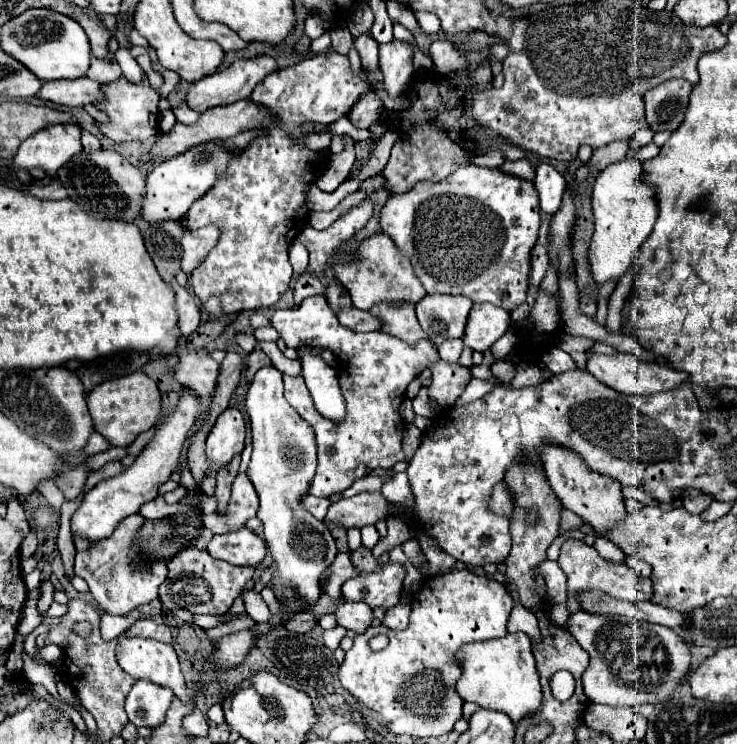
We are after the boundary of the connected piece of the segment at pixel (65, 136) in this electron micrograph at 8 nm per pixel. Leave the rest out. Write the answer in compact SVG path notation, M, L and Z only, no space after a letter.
M75 122L43 128L27 138L15 154L15 168L41 168L47 176L55 176L57 170L69 162L73 154L79 154L81 126Z

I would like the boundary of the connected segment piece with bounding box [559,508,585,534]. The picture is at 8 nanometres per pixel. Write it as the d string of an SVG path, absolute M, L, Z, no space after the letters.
M561 510L561 524L559 524L559 532L561 534L565 534L565 532L569 532L569 530L575 530L575 528L579 528L579 526L583 526L585 522L579 518L579 516L575 516L573 512L569 512L569 510Z

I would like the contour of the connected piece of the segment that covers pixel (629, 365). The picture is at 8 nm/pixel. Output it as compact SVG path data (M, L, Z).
M595 354L589 358L587 362L587 370L597 376L599 382L615 388L621 394L637 394L637 396L647 396L647 394L657 394L657 392L665 392L669 388L675 388L677 384L681 384L683 380L687 380L687 376L681 376L681 372L673 372L669 366L665 364L655 364L655 362L643 362L633 354L613 354L613 356L605 356L605 354Z

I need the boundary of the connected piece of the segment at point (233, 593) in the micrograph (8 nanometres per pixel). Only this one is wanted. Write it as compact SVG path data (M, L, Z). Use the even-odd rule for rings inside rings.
M187 548L179 556L175 556L169 564L167 580L159 588L159 600L169 610L189 610L191 614L225 614L233 600L243 592L249 578L253 578L255 568L251 566L231 566L227 562L215 560L207 550Z

